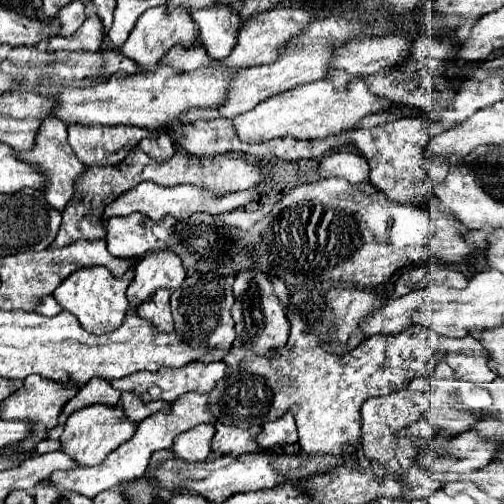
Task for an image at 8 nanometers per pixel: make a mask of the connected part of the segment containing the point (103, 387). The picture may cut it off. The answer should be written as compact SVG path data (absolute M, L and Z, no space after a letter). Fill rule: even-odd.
M99 377L91 379L87 385L83 385L79 389L79 393L71 401L67 401L67 405L63 407L63 413L61 413L61 421L67 419L71 413L75 413L83 407L95 405L95 403L101 403L101 405L107 405L107 407L119 405L119 391L113 389L109 381L103 381Z

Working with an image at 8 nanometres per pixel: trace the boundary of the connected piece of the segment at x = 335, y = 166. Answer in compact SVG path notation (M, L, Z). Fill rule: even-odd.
M331 153L319 161L317 167L319 179L327 177L343 177L349 183L359 183L369 179L367 159L355 153Z

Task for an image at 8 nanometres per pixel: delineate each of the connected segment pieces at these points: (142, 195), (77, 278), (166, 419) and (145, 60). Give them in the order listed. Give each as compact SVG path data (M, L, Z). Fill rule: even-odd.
M145 181L141 185L137 185L135 189L127 191L125 195L121 195L119 199L115 199L111 205L107 205L103 217L109 219L109 217L117 217L117 215L131 215L135 211L139 213L145 213L147 217L151 219L163 219L167 215L173 215L173 217L189 217L193 215L195 211L203 211L203 213L225 213L225 211L233 211L241 205L247 205L251 199L255 197L255 191L239 191L239 193L229 193L229 195L223 195L223 197L211 197L209 193L203 193L203 189L195 189L191 185L179 185L179 187L159 187L151 181Z
M91 267L91 269L81 269L71 273L55 291L53 297L57 299L57 303L67 309L69 313L73 313L79 323L95 333L95 335L103 335L109 333L113 329L117 329L123 323L125 311L127 311L127 297L125 291L131 283L131 275L133 275L133 267L123 275L123 277L111 277L111 273L107 273L107 269L103 267Z
M187 393L183 395L179 401L175 401L171 405L171 413L157 413L157 415L151 415L147 419L143 419L141 423L137 423L137 429L133 433L133 437L129 441L125 441L123 445L119 445L115 451L111 451L105 461L101 465L95 465L95 467L75 467L75 469L69 469L69 471L55 471L49 475L47 483L49 485L55 485L55 489L65 489L65 491L75 491L79 495L85 495L89 499L93 499L97 493L105 491L105 489L113 489L121 483L127 483L127 481L133 481L133 479L139 479L143 477L147 465L149 465L149 459L155 451L159 449L169 449L171 447L171 441L201 425L201 423L211 423L213 417L207 409L207 395L201 395L201 393Z
M163 5L151 7L141 15L135 29L131 31L131 35L123 43L121 51L127 57L135 59L143 69L153 69L153 67L159 67L159 61L165 57L165 53L167 53L167 49L171 49L171 45L175 45L175 43L189 45L191 41L195 41L197 31L199 31L199 27L191 19L191 13L185 7L175 7L173 11L167 11Z

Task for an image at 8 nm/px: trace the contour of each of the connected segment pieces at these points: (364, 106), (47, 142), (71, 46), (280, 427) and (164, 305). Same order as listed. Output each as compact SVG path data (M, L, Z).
M355 77L343 91L335 91L331 81L321 79L261 101L255 109L237 115L233 119L233 127L239 139L247 143L263 143L287 135L295 139L325 139L329 135L339 135L341 131L355 129L357 125L353 123L359 123L363 117L379 113L385 107L387 101L375 97L359 77Z
M51 117L51 121L47 121L47 125L43 125L43 133L39 133L39 141L35 143L35 149L31 149L29 153L23 153L19 151L19 159L27 161L27 163L37 163L41 165L45 177L47 177L47 193L45 193L45 199L47 203L57 209L57 211L63 211L67 205L71 205L71 201L77 201L75 199L75 183L77 179L85 173L87 165L83 165L75 151L69 147L67 143L67 127L63 121L59 121L57 117Z
M93 13L93 15L81 25L81 29L77 29L73 35L69 35L69 37L53 37L53 39L49 41L49 45L47 45L47 49L51 49L51 51L59 51L59 49L67 49L67 51L75 51L75 49L99 51L103 39L105 39L103 23L101 23L101 19Z
M285 413L281 419L263 425L263 431L257 435L259 449L273 449L277 445L291 445L297 441L297 427L291 413Z
M159 289L147 303L139 305L139 309L137 309L137 315L147 319L155 327L155 333L171 333L173 331L169 295L171 295L169 289Z

